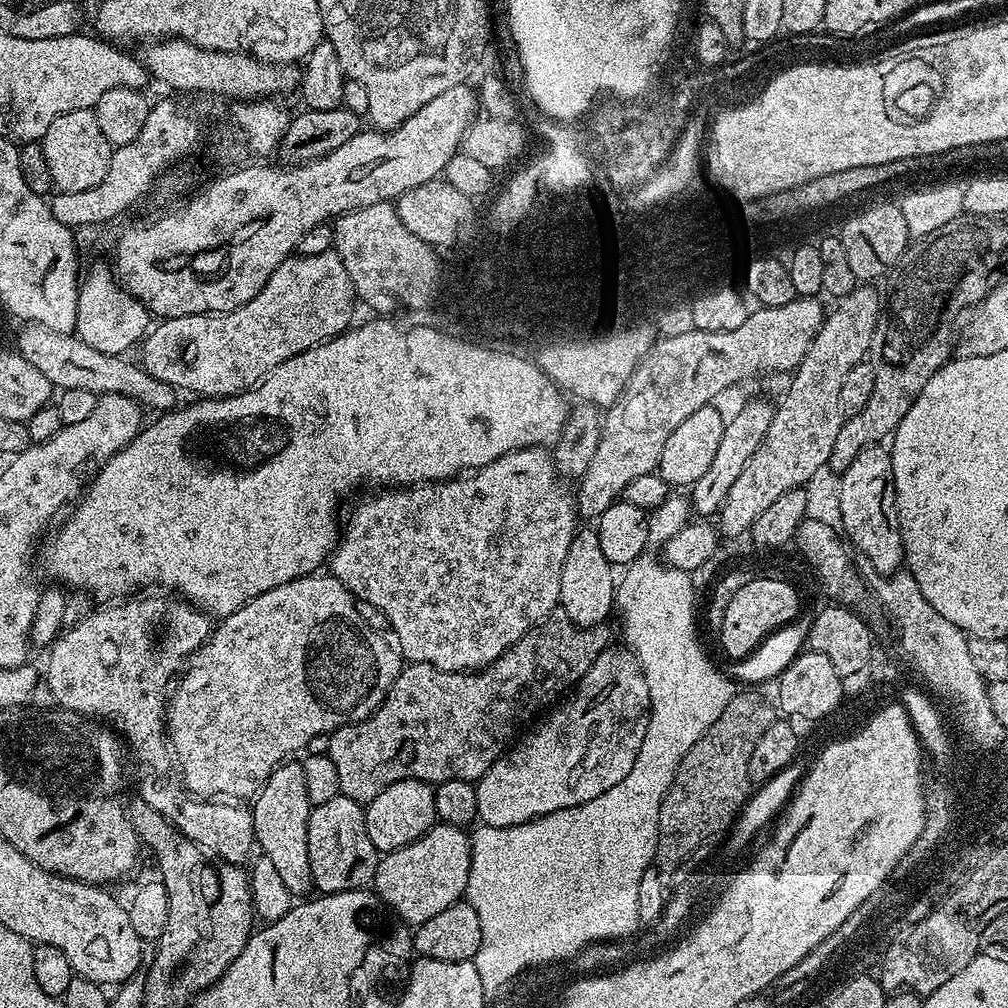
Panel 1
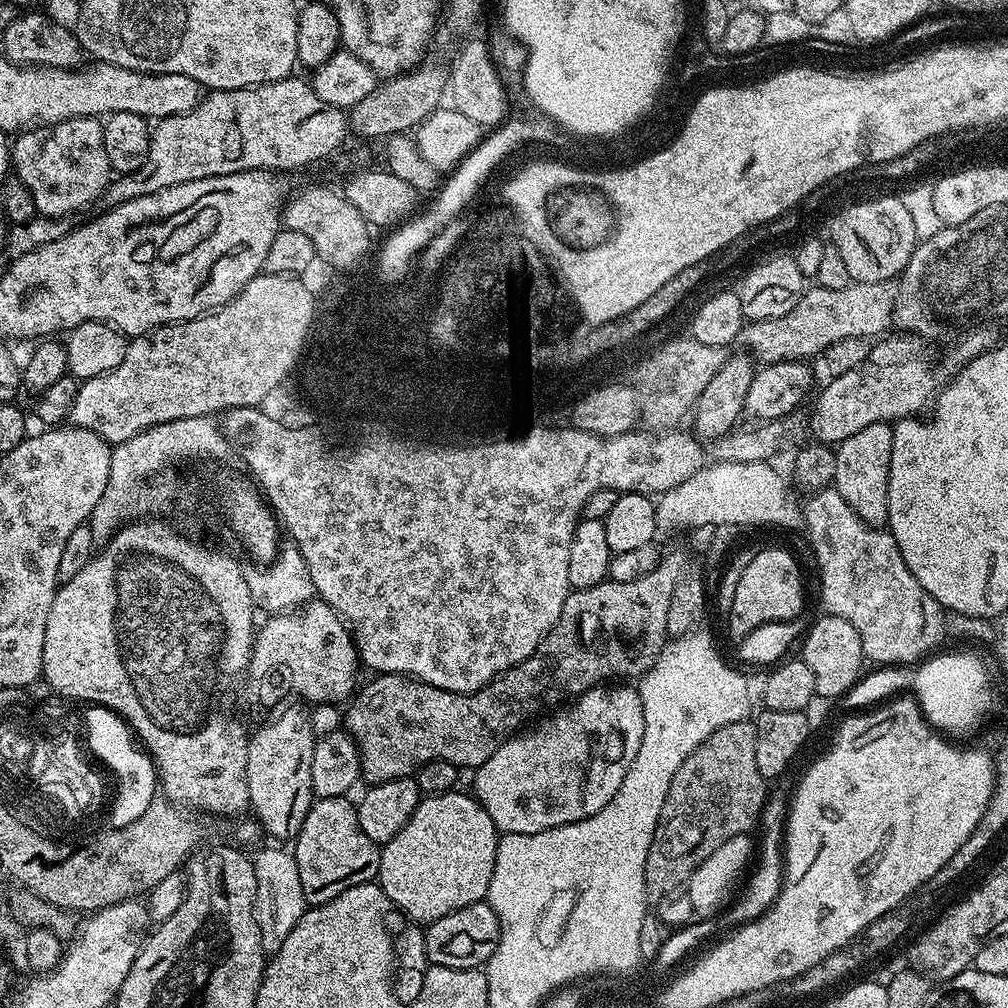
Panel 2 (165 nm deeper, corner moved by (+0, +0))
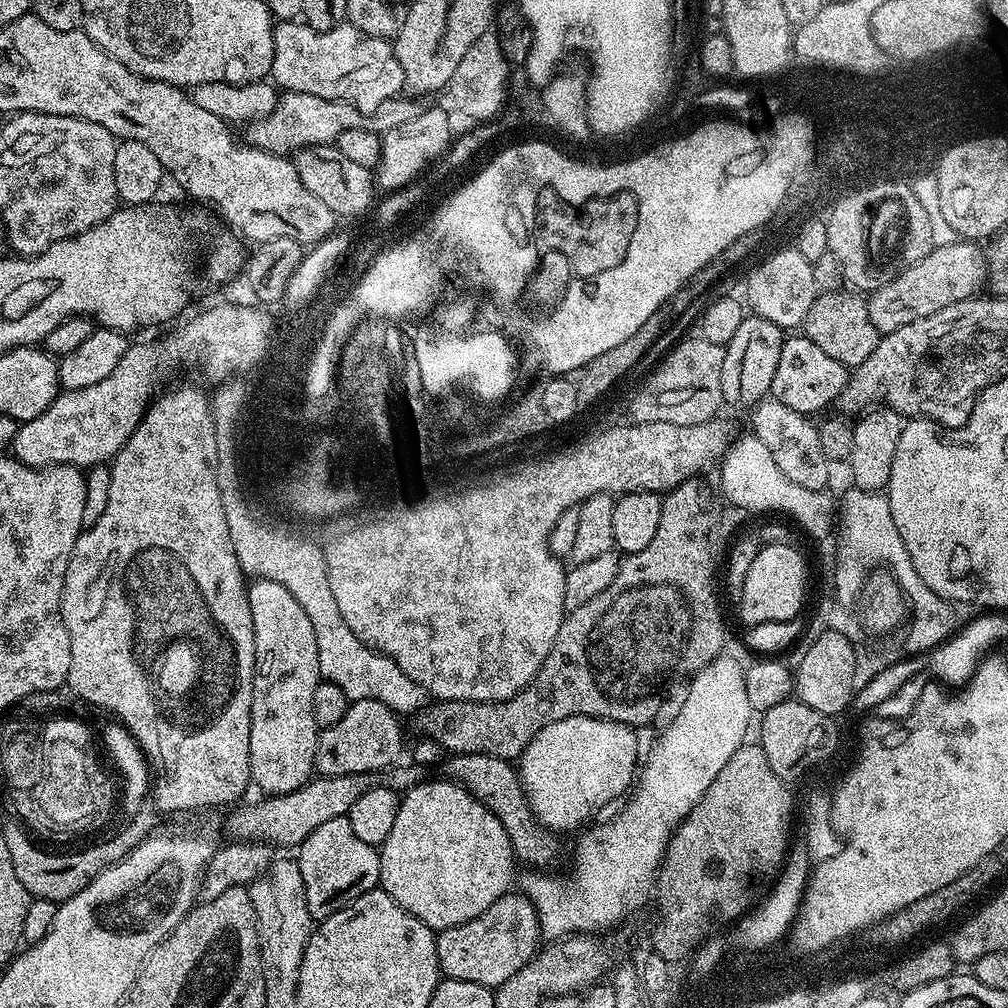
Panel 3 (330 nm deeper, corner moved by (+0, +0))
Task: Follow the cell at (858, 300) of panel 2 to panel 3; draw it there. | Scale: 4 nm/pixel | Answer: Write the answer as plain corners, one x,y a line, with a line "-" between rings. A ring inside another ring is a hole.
957,242
941,248
933,247
932,251
927,256
923,256
917,264
911,264
900,275
895,276
889,284
882,285
881,288
876,289
867,297
869,321
882,334
893,332
898,330
898,326
906,326
918,318
926,318
938,310
946,310
946,306
950,306
954,302
973,299
979,293
976,291
980,287
983,289
988,279
988,265
985,253
981,249
979,252
976,248
979,247
972,242

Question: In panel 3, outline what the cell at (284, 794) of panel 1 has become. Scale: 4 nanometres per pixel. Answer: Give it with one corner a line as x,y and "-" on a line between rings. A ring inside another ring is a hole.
253,579
247,585
250,614
254,618
256,673
252,679
252,721
250,722
251,783
268,796
298,790
313,779
316,766
318,729
314,720
314,692
322,681
318,666
318,638
306,618
306,610
284,586
273,580

